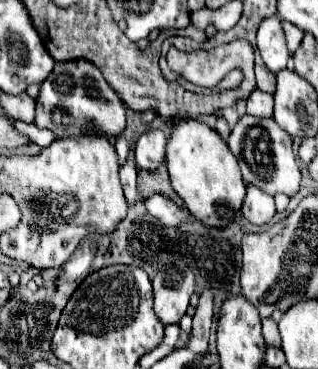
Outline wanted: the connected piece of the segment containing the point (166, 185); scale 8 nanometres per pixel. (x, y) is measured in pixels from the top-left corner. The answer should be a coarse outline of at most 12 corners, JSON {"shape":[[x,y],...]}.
{"shape":[[167,167],[137,171],[139,195],[165,195],[183,203],[173,191]]}

